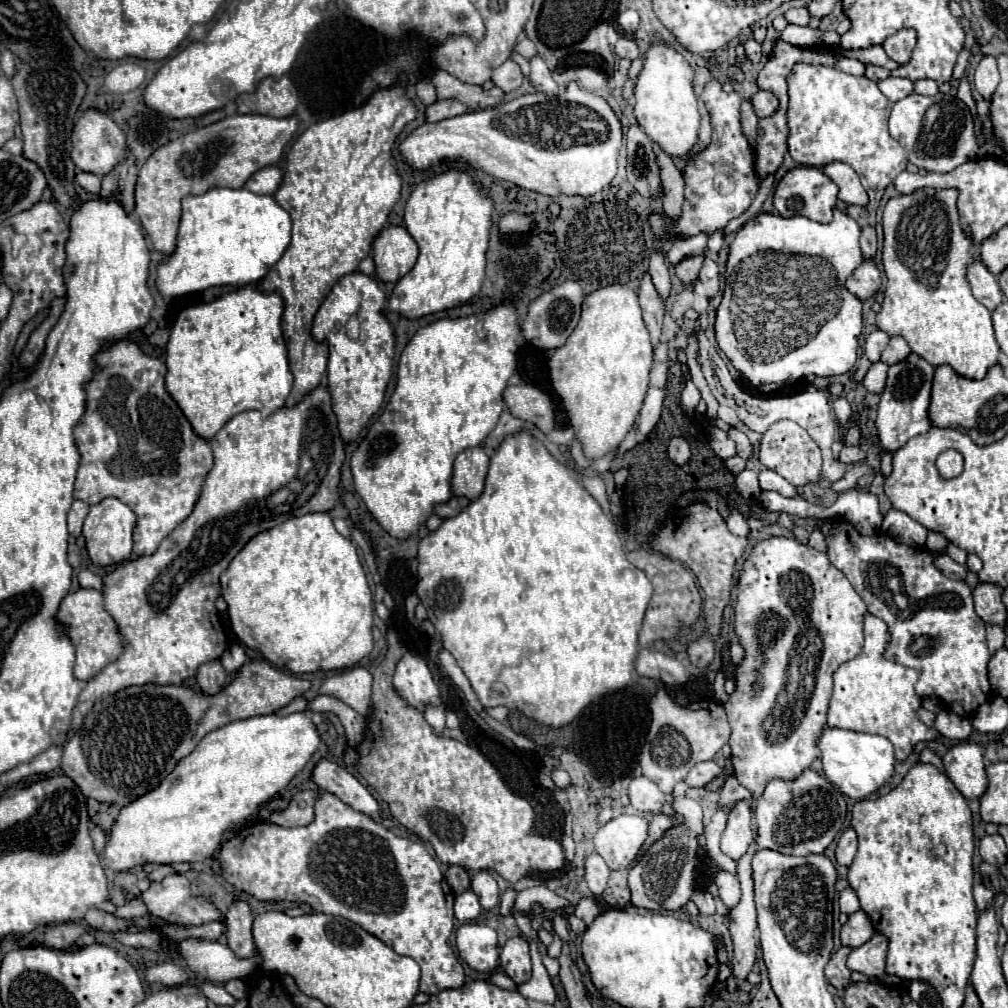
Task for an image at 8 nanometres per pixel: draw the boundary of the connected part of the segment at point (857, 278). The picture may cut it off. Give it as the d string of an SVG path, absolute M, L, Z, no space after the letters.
M862 260L862 264L854 270L854 274L846 280L846 288L856 294L860 300L870 298L872 294L878 292L882 280L880 280L880 270L874 260Z

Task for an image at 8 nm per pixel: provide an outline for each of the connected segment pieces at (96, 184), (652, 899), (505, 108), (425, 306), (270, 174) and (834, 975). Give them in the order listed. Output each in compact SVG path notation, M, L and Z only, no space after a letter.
M76 170L76 182L90 194L98 194L100 192L100 182L102 182L102 176L100 174L90 174L90 172L82 172L82 170Z
M680 782L672 796L672 810L674 810L674 826L664 832L660 840L656 840L644 856L632 866L628 874L628 886L632 892L632 904L640 908L648 908L654 912L664 910L680 910L686 906L694 892L694 884L698 878L698 866L700 866L700 836L704 834L702 824L702 806L696 800L686 798L686 782Z
M570 82L564 94L560 96L546 96L546 94L524 94L516 100L510 100L502 106L482 112L470 112L454 118L446 118L434 124L422 124L416 128L402 144L402 156L410 162L412 168L424 170L440 160L464 160L474 168L484 170L486 174L512 182L518 188L532 190L544 196L592 196L614 180L618 172L618 154L622 148L622 124L610 104L590 92L580 88L576 82Z
M448 168L428 180L422 180L416 186L416 190L410 194L404 208L404 224L420 248L420 256L418 256L416 266L404 278L398 280L388 300L388 310L400 312L406 318L420 318L430 312L440 312L456 304L468 302L474 294L478 294L484 280L486 248L488 248L490 228L492 228L492 212L494 212L494 200L488 194L484 194L480 186L474 184L470 172Z
M278 164L266 166L248 178L244 188L254 194L274 194L282 184L282 178L284 178L284 170Z
M840 948L836 954L832 954L824 974L826 974L826 980L838 988L838 990L844 990L848 984L850 984L850 970L846 968L846 958L850 954L850 948Z

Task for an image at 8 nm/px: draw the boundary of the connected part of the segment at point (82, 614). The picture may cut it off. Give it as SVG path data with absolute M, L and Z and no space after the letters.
M78 588L76 592L68 594L58 612L56 622L60 622L66 630L66 636L76 648L76 662L74 662L74 676L78 680L90 680L94 674L98 674L104 666L114 662L122 654L122 640L120 634L112 622L112 618L106 614L102 606L102 594L98 590L86 590Z

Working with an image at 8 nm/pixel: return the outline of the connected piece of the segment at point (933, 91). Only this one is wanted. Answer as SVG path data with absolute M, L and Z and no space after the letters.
M916 80L914 82L914 92L922 96L936 96L938 94L938 84L934 80Z

